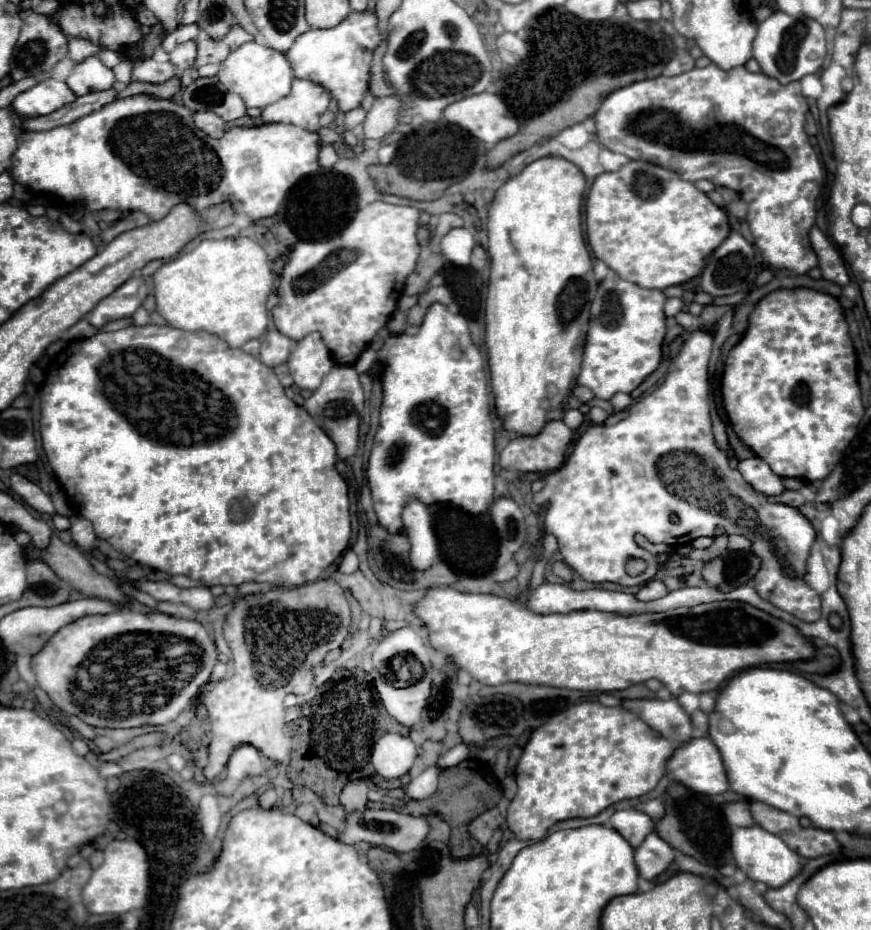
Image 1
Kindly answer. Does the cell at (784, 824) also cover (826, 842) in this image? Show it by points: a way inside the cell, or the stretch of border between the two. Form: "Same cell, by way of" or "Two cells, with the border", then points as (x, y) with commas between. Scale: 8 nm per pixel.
Same cell, by way of (810, 833)

